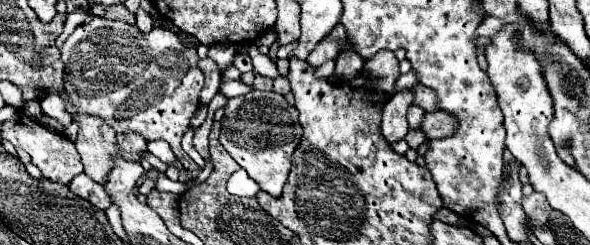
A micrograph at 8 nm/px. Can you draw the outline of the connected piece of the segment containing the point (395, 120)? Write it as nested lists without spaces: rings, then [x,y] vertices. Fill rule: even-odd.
[[[402,89],[398,91],[386,105],[382,111],[382,135],[390,141],[396,143],[400,139],[406,137],[408,133],[408,121],[406,121],[406,113],[408,107],[412,105],[412,89]]]

